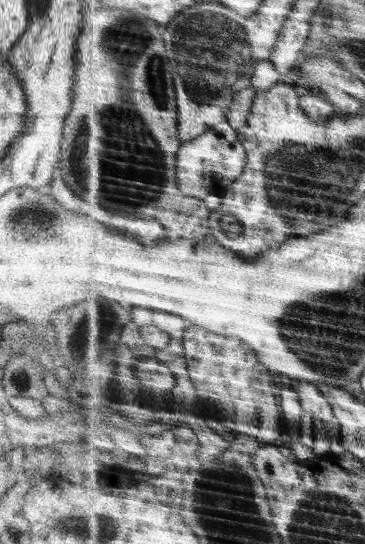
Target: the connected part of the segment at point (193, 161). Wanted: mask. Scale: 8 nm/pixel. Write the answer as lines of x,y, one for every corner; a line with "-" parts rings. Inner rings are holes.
228,121
217,124
206,136
199,136
196,140
183,144
178,155
177,173
181,189
189,195
204,199
208,194
222,192
226,186
230,186
236,178
244,174
249,164
247,148
237,129

